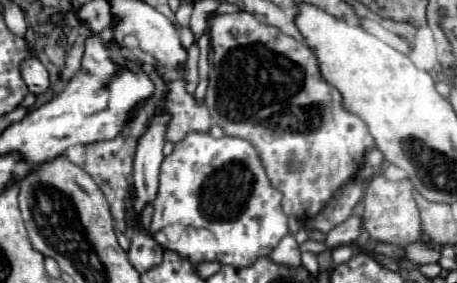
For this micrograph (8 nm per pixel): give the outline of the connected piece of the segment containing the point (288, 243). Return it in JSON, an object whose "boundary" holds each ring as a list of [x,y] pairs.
{"boundary":[[[286,235],[284,239],[280,239],[278,247],[268,257],[280,265],[300,267],[300,247],[292,235]]]}

